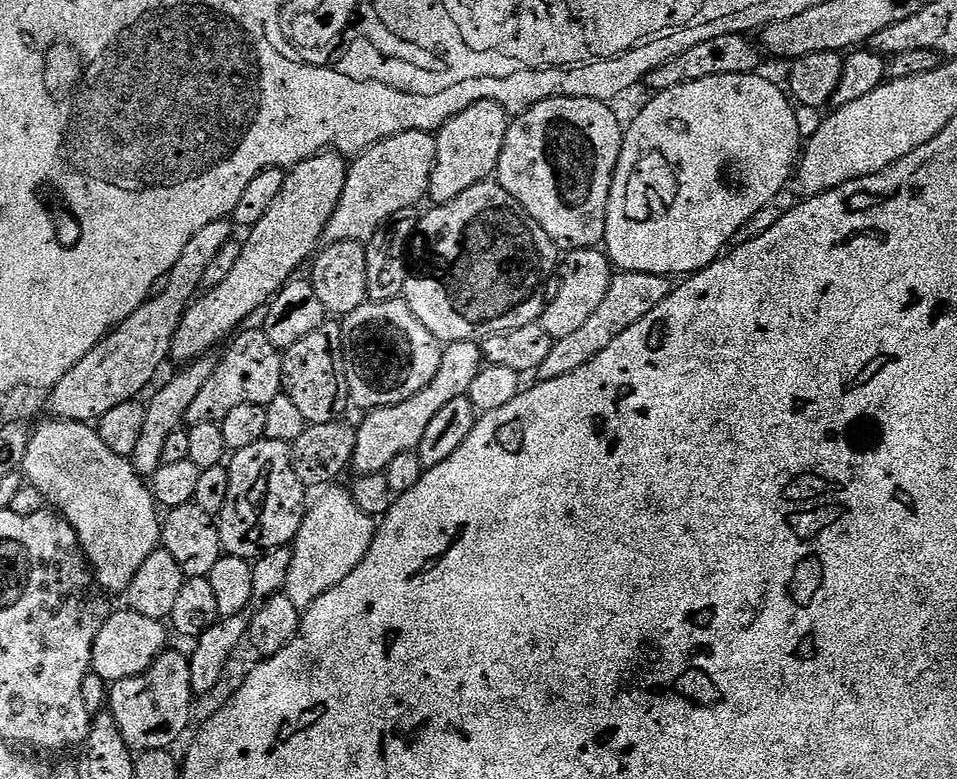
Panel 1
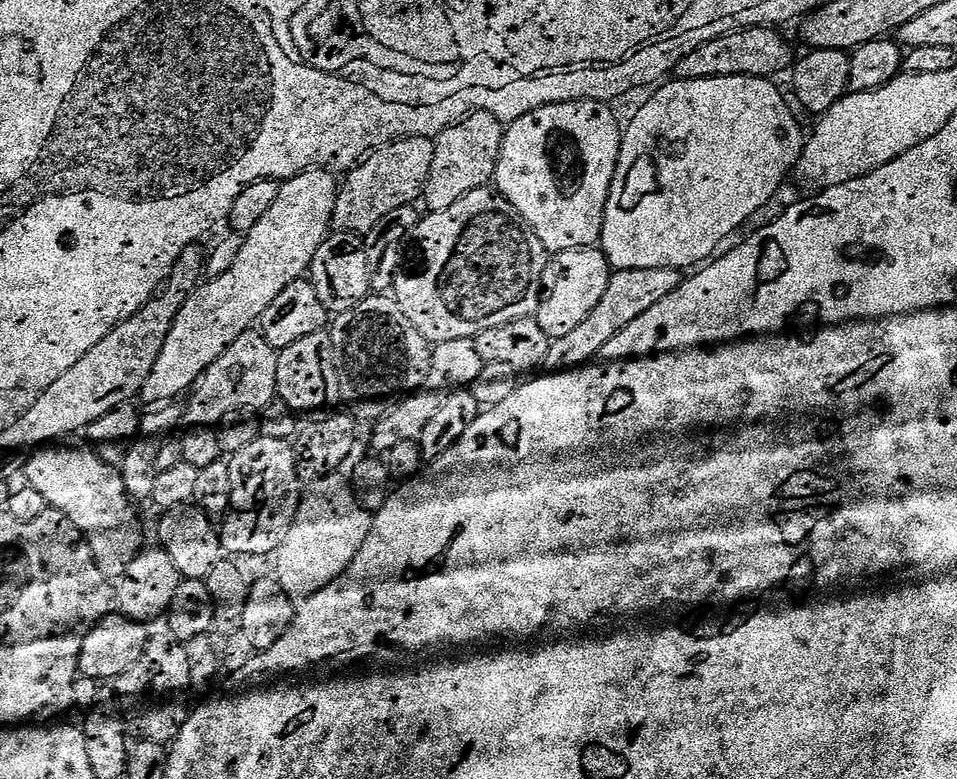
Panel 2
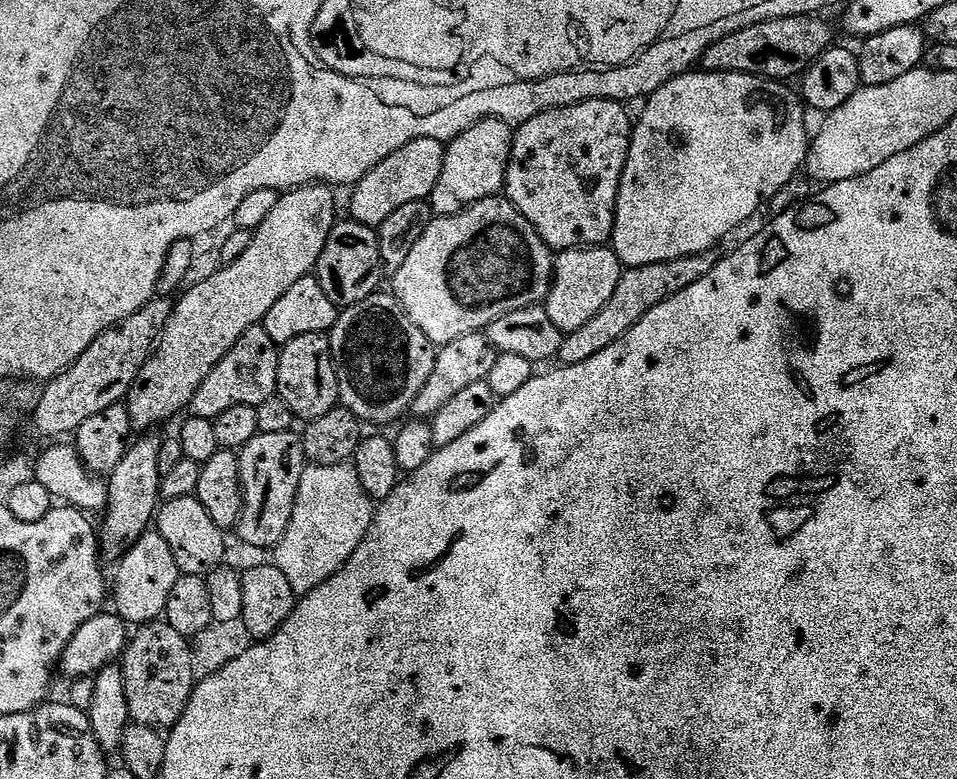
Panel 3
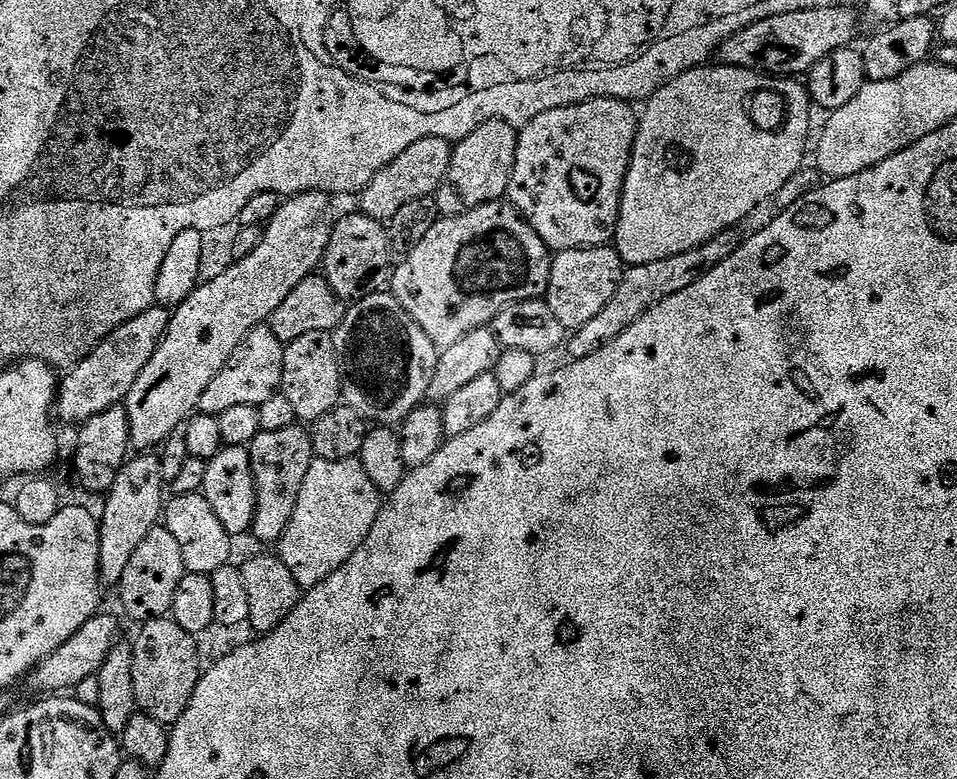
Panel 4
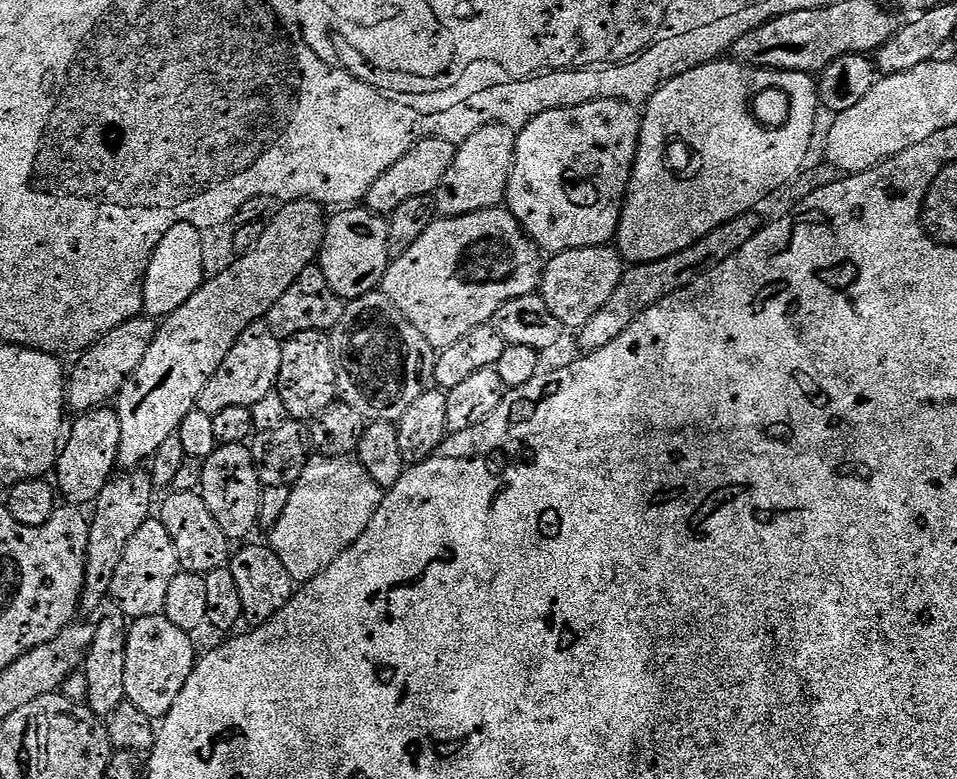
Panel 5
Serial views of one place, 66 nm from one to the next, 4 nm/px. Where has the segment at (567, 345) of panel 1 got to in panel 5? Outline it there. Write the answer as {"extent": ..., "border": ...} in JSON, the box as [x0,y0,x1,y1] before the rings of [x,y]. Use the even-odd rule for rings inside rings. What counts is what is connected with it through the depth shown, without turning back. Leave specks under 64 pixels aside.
{"extent":[578,211,761,354],"border":[[[750,211],[745,216],[734,218],[710,230],[710,234],[694,242],[694,246],[686,246],[686,250],[678,250],[678,254],[670,254],[670,258],[629,267],[621,275],[620,285],[614,290],[610,302],[606,302],[606,306],[602,306],[602,310],[598,310],[598,314],[594,314],[594,318],[587,320],[583,328],[579,329],[578,336],[580,336],[581,346],[584,347],[583,351],[592,354],[597,350],[607,349],[608,344],[622,335],[641,312],[645,312],[659,300],[664,300],[683,288],[689,288],[699,276],[704,275],[711,268],[718,267],[722,262],[726,262],[726,258],[742,250],[742,246],[746,246],[750,238],[760,233],[761,225],[756,224],[756,215],[755,211]]]}

